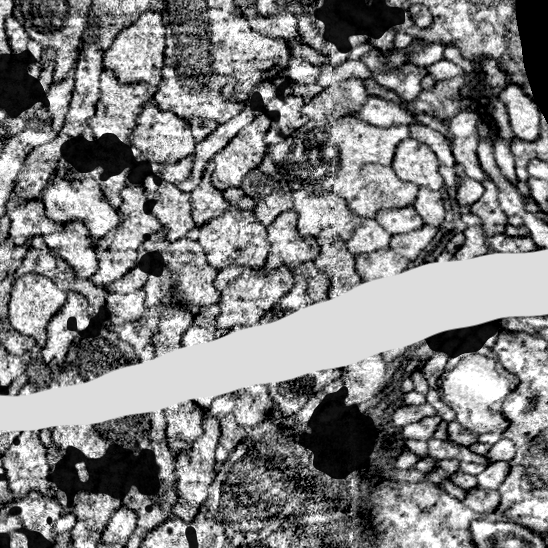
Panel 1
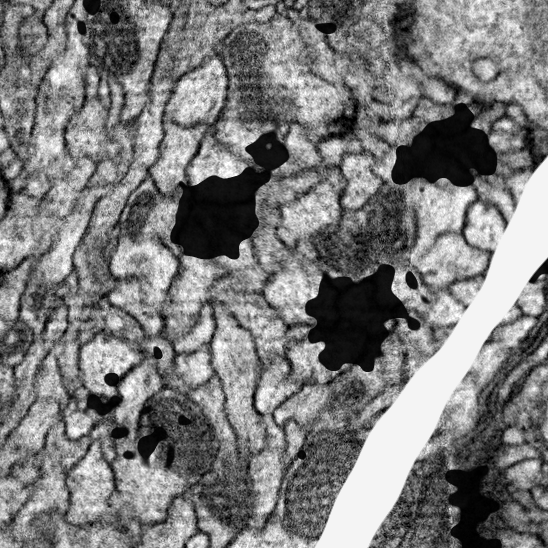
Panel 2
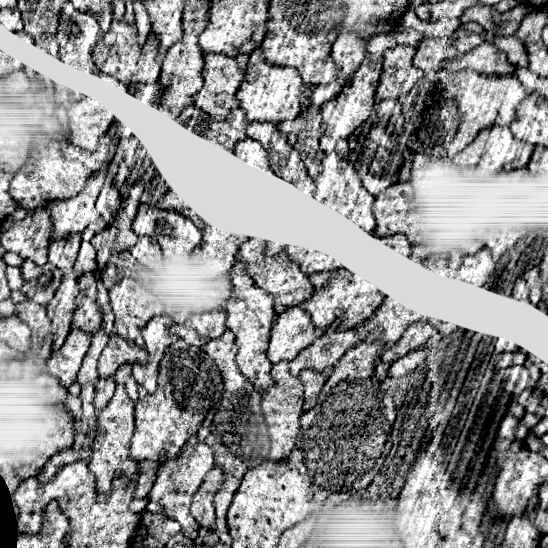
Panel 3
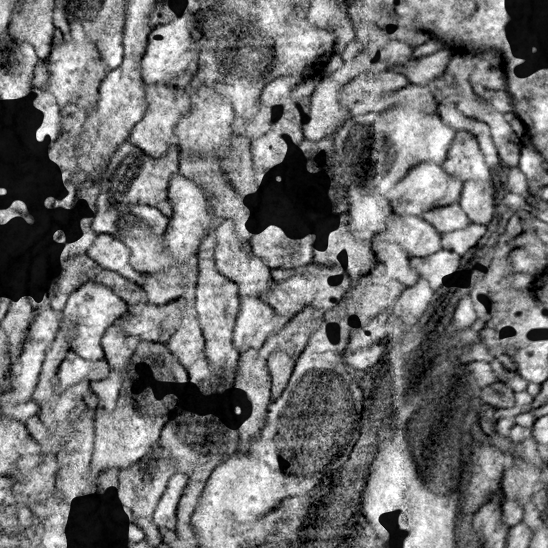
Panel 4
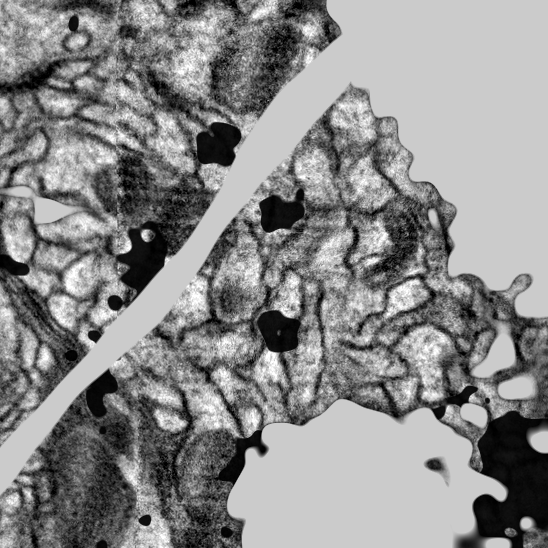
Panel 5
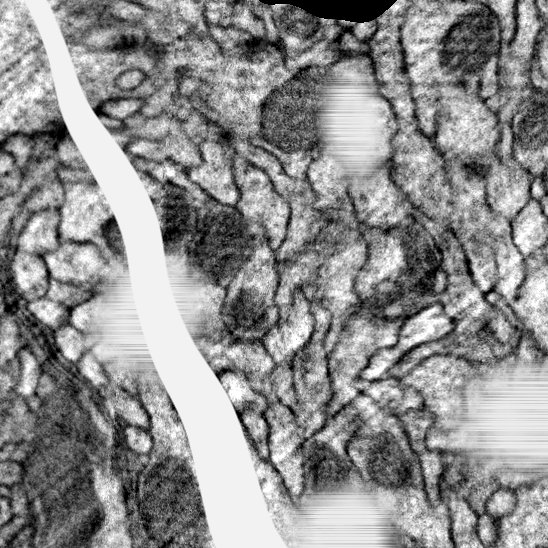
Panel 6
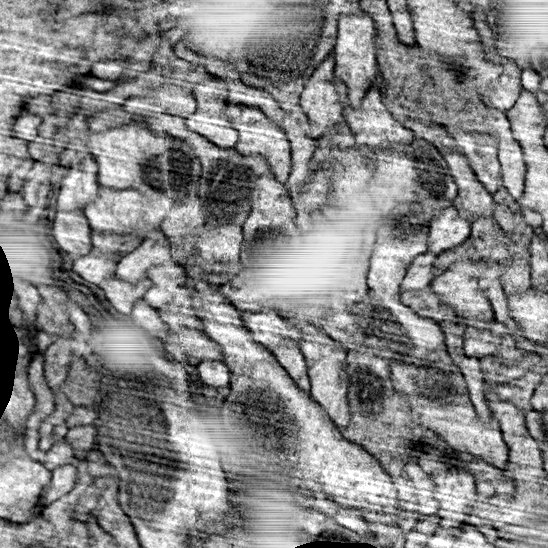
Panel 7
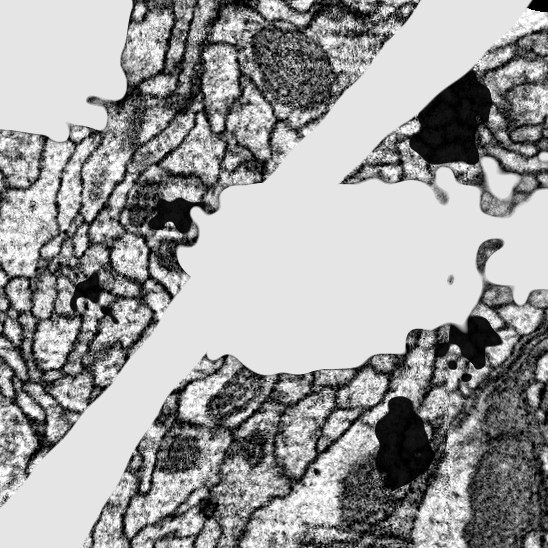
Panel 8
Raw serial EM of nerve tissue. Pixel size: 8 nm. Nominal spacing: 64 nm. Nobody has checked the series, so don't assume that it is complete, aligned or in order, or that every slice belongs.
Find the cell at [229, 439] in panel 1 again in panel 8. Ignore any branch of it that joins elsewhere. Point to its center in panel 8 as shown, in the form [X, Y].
[336, 425]

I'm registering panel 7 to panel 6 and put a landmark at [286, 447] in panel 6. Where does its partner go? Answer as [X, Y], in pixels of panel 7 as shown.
[328, 378]

